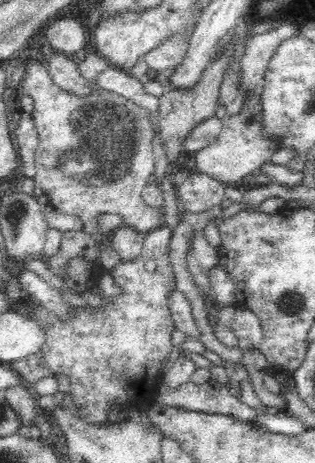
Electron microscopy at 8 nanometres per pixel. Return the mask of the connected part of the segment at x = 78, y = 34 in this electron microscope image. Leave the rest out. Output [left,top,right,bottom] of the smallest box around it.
[44,17,87,57]

